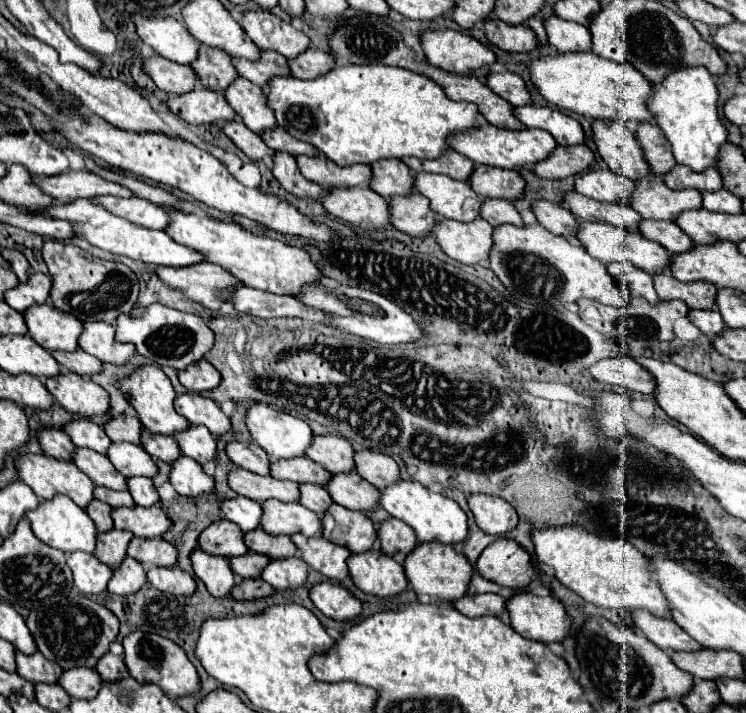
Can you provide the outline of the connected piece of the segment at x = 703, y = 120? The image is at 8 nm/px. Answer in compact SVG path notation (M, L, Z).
M685 68L681 72L673 72L661 84L653 84L649 108L655 114L655 122L671 142L677 164L689 166L695 172L703 172L717 164L721 146L729 142L729 130L721 122L717 100L717 84L707 68Z

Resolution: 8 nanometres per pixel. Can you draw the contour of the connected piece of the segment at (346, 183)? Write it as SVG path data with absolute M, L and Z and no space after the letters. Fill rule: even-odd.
M299 156L297 164L299 164L301 174L307 180L311 180L323 188L355 188L355 186L367 188L373 178L371 166L355 164L349 168L341 168L325 156L317 156L317 158Z

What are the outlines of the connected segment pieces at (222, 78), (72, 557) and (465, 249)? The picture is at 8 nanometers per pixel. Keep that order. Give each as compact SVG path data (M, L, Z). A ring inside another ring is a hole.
M201 46L201 58L197 58L197 64L191 64L191 68L201 76L203 88L215 92L225 92L239 78L231 56L219 48Z
M85 552L69 554L67 564L73 570L75 586L83 594L103 594L109 580L113 578L113 570L107 564L101 564L95 556L89 556Z
M483 218L469 224L457 220L441 220L433 230L441 250L461 264L489 266L493 248L493 226Z

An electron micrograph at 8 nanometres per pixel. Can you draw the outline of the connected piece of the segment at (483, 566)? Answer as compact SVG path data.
M497 540L493 546L485 548L481 560L475 568L483 578L513 590L527 588L535 574L531 556L513 540Z

